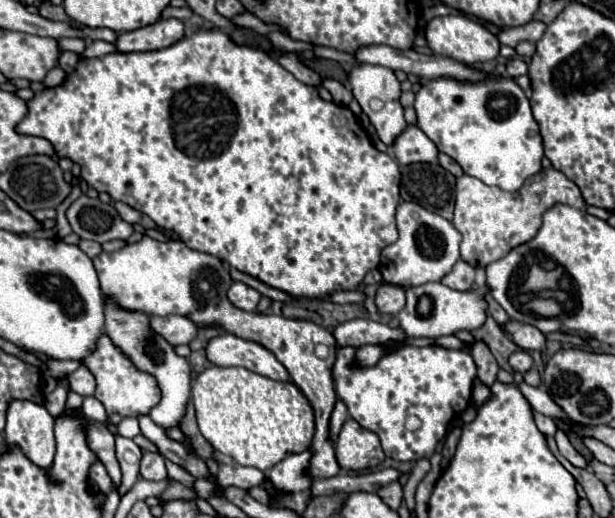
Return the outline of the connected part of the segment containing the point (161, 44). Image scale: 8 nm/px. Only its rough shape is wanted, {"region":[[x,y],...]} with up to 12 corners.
{"region":[[178,19],[116,37],[120,53],[156,51],[184,37]]}

